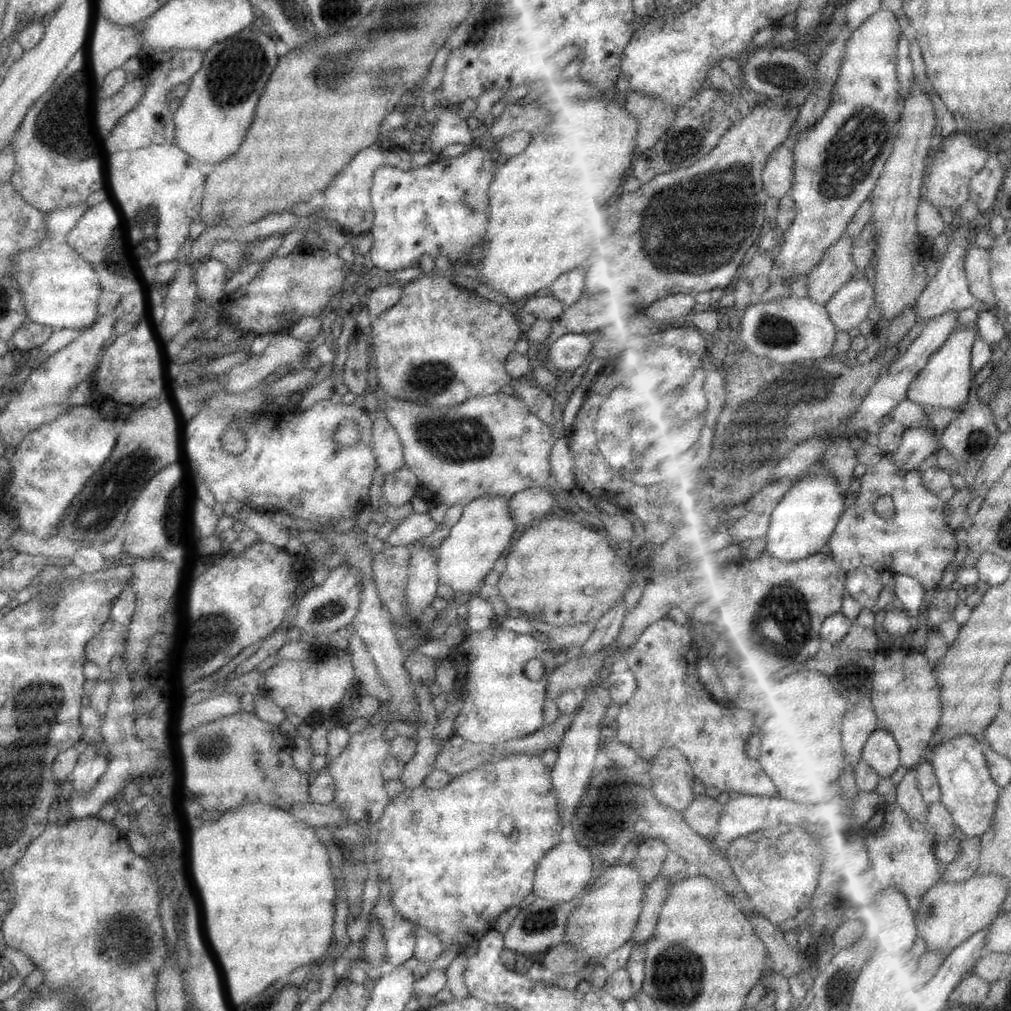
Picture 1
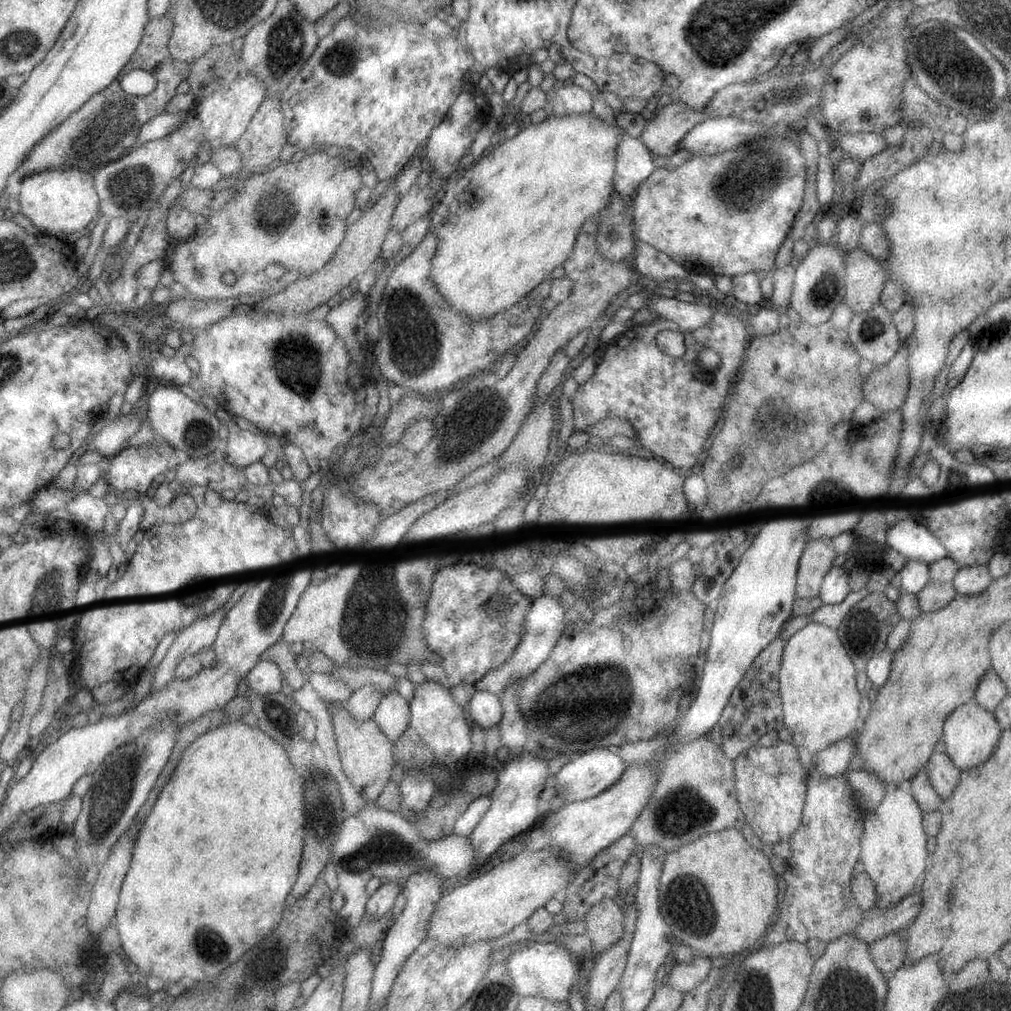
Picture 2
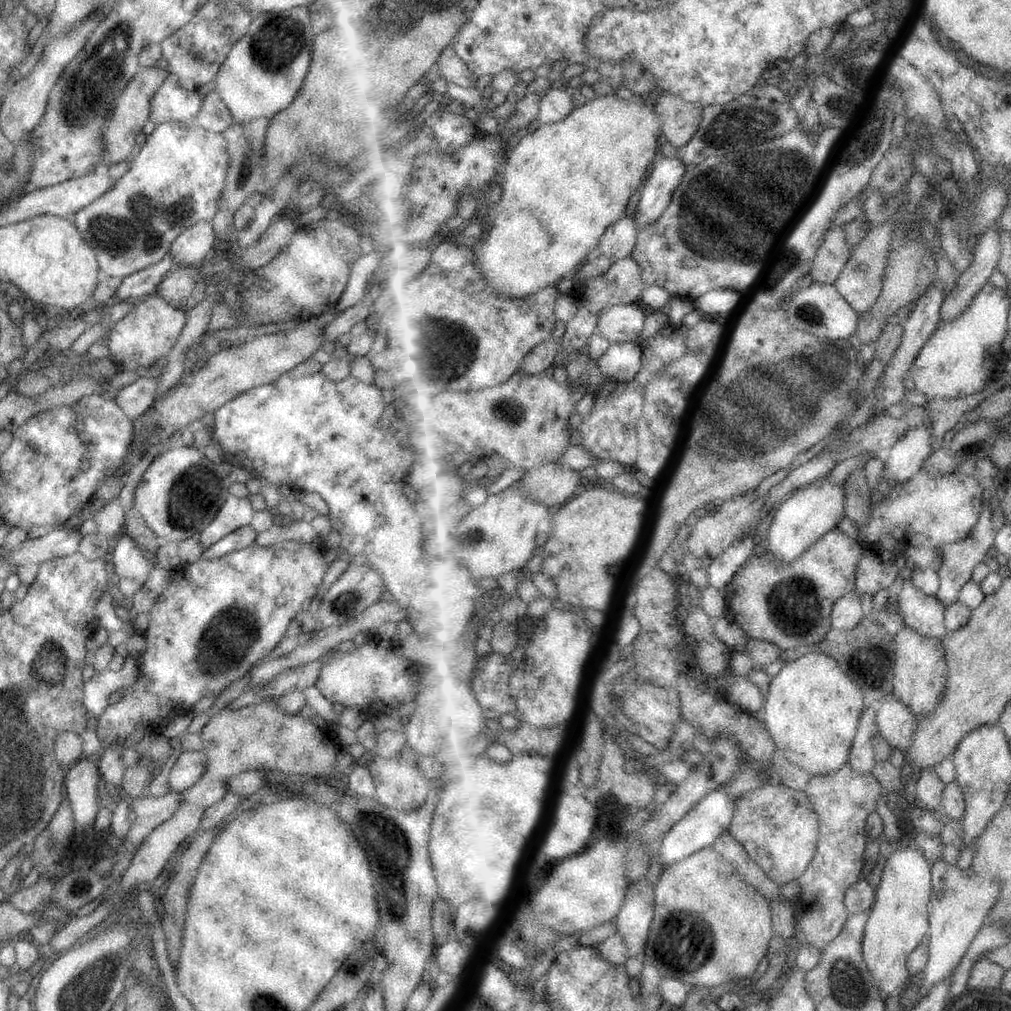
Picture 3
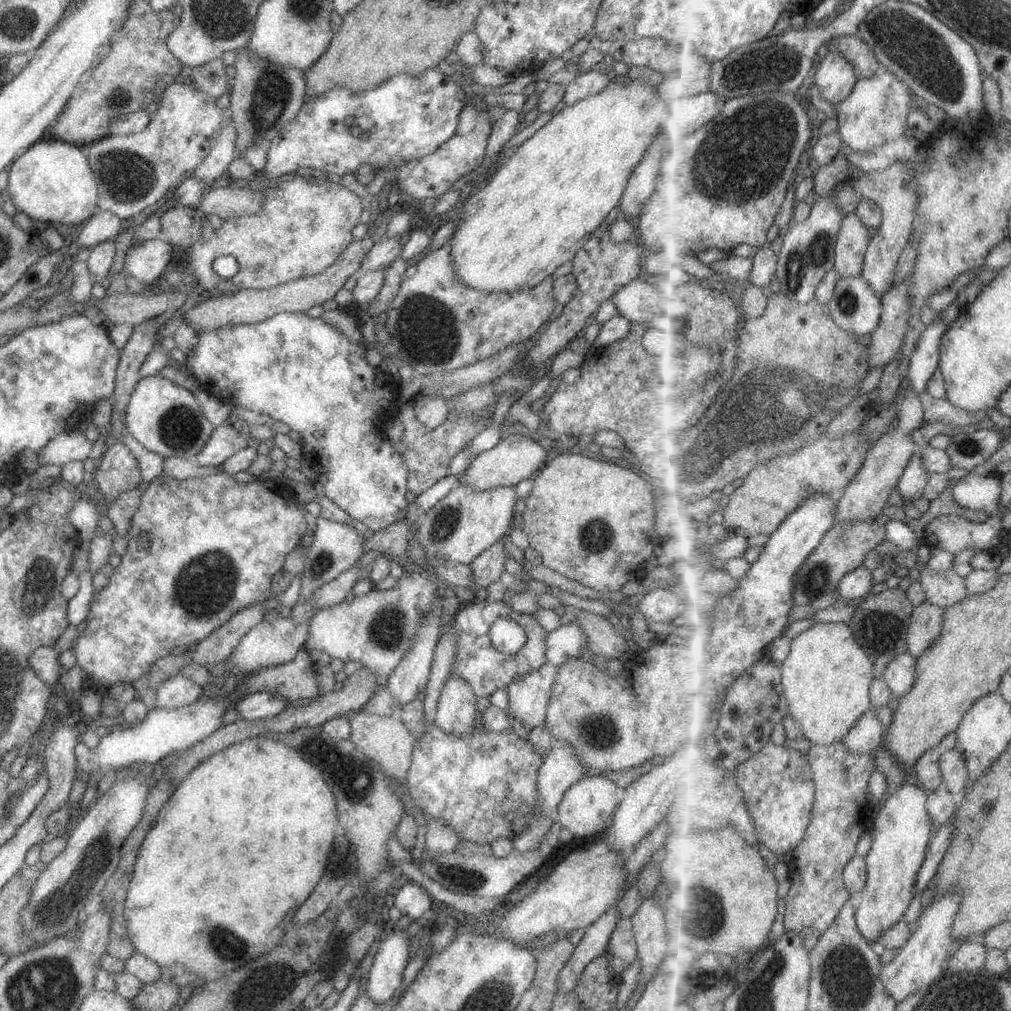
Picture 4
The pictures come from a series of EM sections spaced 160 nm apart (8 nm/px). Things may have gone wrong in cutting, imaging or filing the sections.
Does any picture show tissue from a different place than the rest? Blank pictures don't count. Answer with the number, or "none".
none

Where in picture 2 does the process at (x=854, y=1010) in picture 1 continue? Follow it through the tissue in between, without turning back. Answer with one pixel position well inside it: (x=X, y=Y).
(x=894, y=852)

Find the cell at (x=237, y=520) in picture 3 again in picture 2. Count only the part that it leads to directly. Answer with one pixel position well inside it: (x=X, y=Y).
(x=244, y=448)

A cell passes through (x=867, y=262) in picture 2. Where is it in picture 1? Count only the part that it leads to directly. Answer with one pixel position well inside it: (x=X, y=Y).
(x=837, y=268)

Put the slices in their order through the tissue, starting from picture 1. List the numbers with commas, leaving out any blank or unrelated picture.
1, 3, 4, 2

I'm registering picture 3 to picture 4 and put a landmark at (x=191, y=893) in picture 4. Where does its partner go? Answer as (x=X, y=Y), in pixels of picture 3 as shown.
(x=222, y=968)

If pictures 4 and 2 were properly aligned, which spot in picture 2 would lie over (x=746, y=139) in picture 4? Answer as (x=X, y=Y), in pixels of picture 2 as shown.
(x=747, y=170)

